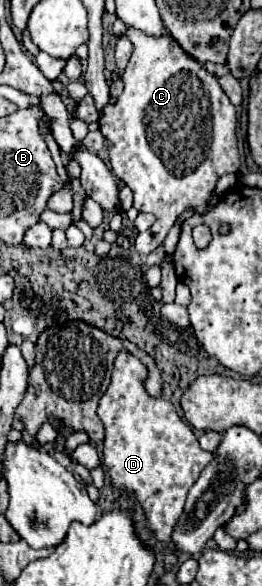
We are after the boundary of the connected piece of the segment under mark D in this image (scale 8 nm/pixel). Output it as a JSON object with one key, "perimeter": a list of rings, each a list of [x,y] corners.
{"perimeter":[[[121,351],[115,359],[111,383],[109,383],[107,391],[103,393],[99,407],[97,407],[97,415],[105,427],[103,465],[107,467],[113,487],[129,491],[131,497],[141,503],[141,507],[145,511],[147,529],[151,529],[159,541],[169,541],[173,527],[183,511],[187,491],[191,489],[191,485],[197,481],[201,471],[211,463],[211,459],[215,455],[209,451],[203,451],[199,447],[199,441],[197,441],[191,425],[179,417],[179,413],[171,401],[151,397],[145,391],[145,385],[143,385],[145,379],[147,379],[147,367],[129,351]]]}

